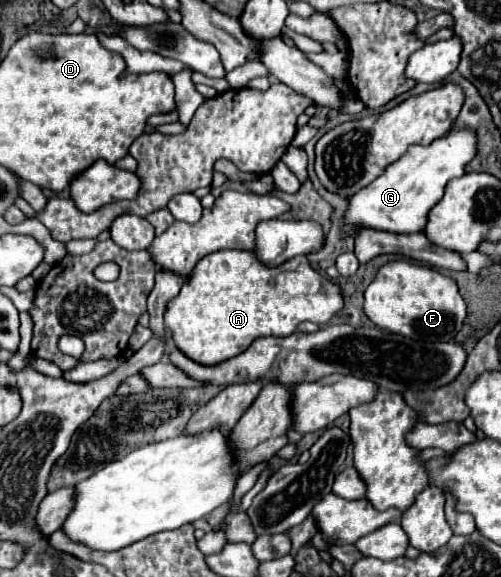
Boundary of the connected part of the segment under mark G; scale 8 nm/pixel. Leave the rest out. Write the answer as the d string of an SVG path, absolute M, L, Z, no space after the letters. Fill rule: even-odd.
M452 129L430 145L410 145L402 159L388 165L388 169L368 187L350 197L346 225L356 233L358 227L372 227L392 233L418 233L428 221L430 209L442 199L444 187L450 179L462 177L466 165L478 153L478 135L472 129Z

